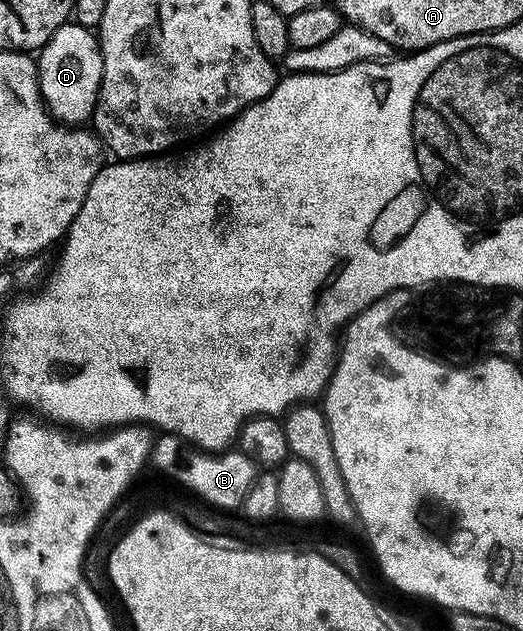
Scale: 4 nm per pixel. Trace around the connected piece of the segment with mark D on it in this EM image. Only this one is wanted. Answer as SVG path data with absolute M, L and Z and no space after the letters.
M74 21L62 23L37 55L39 91L51 118L63 125L83 125L94 116L103 76L103 58L94 30Z

